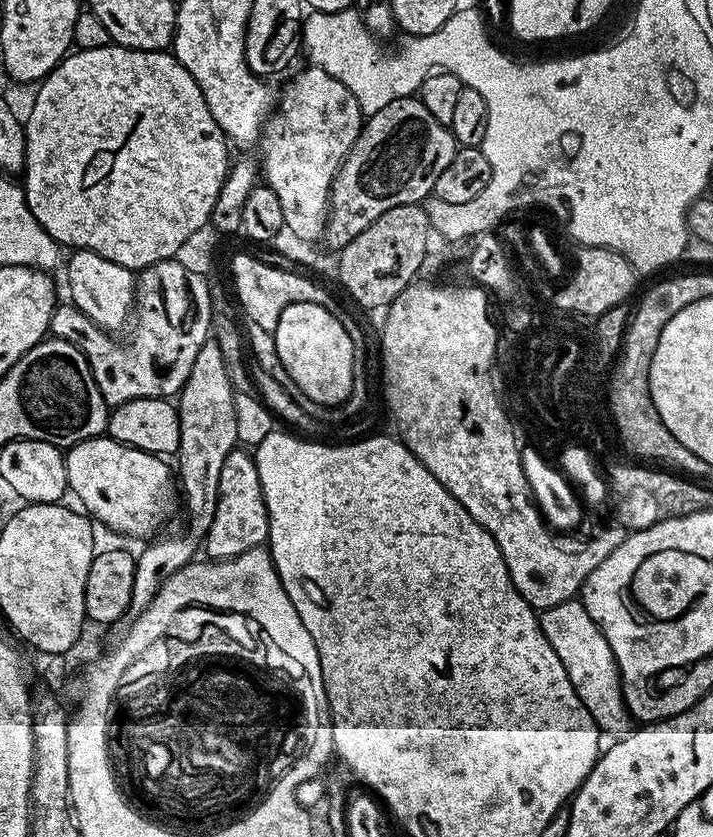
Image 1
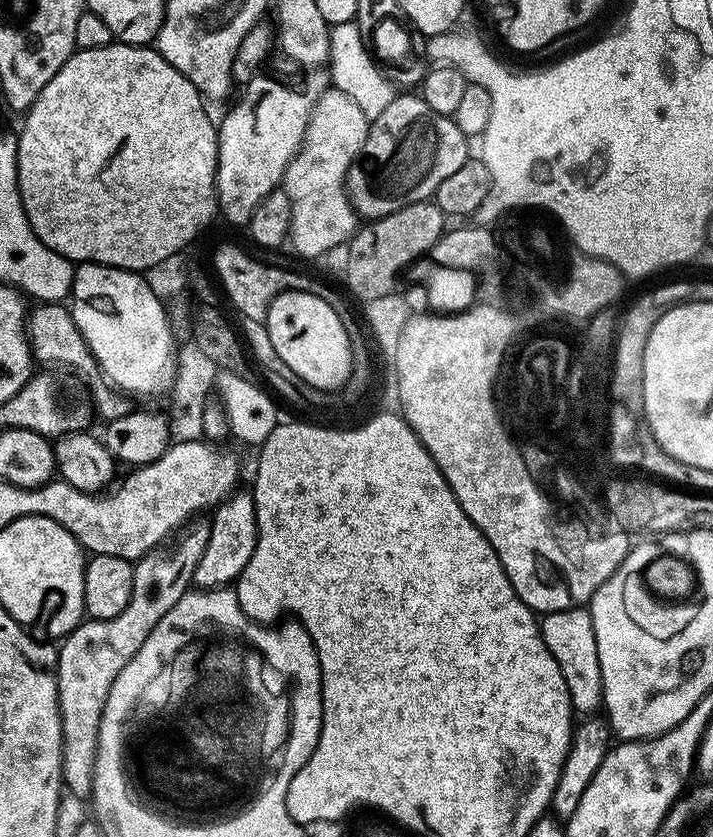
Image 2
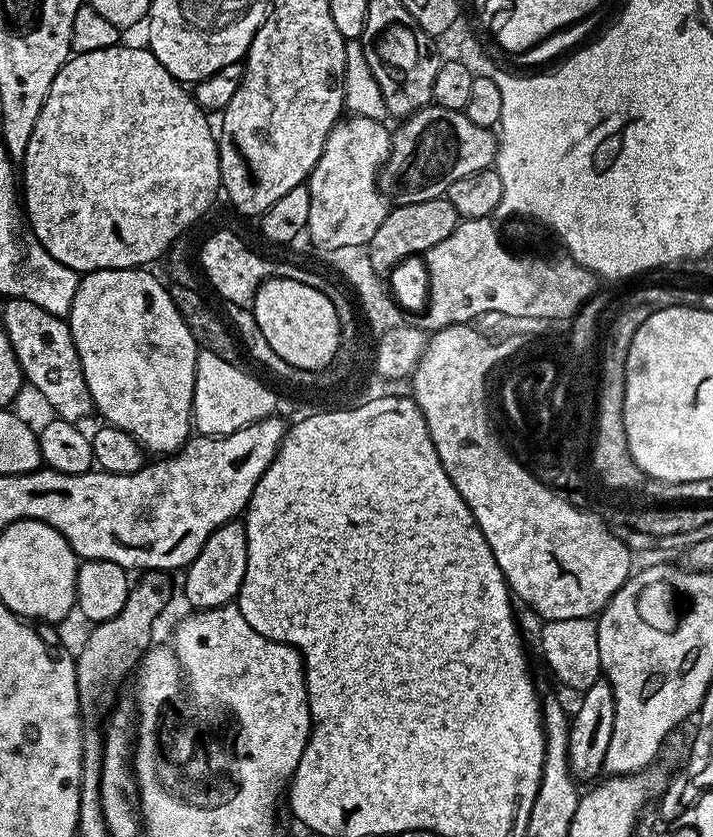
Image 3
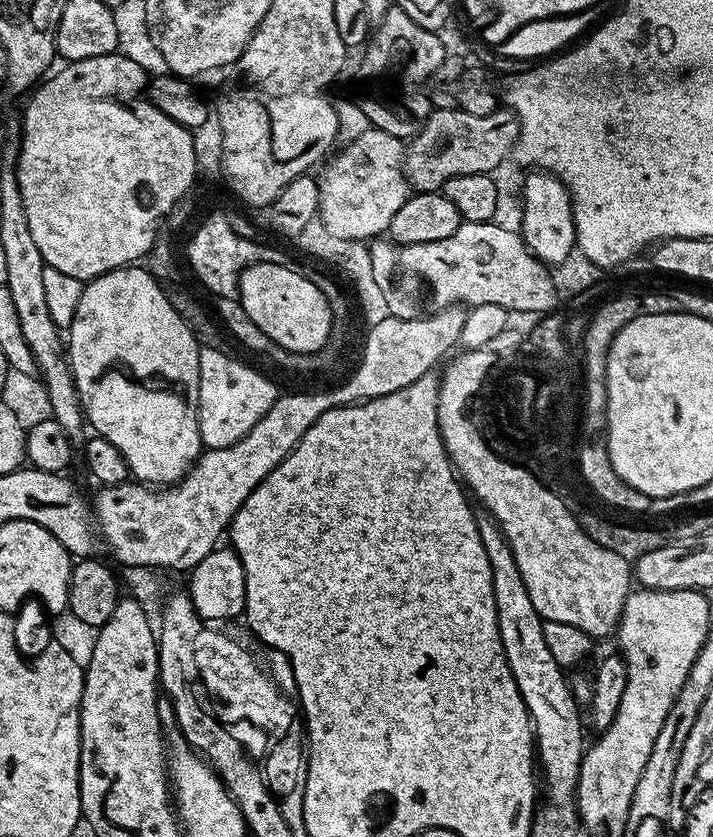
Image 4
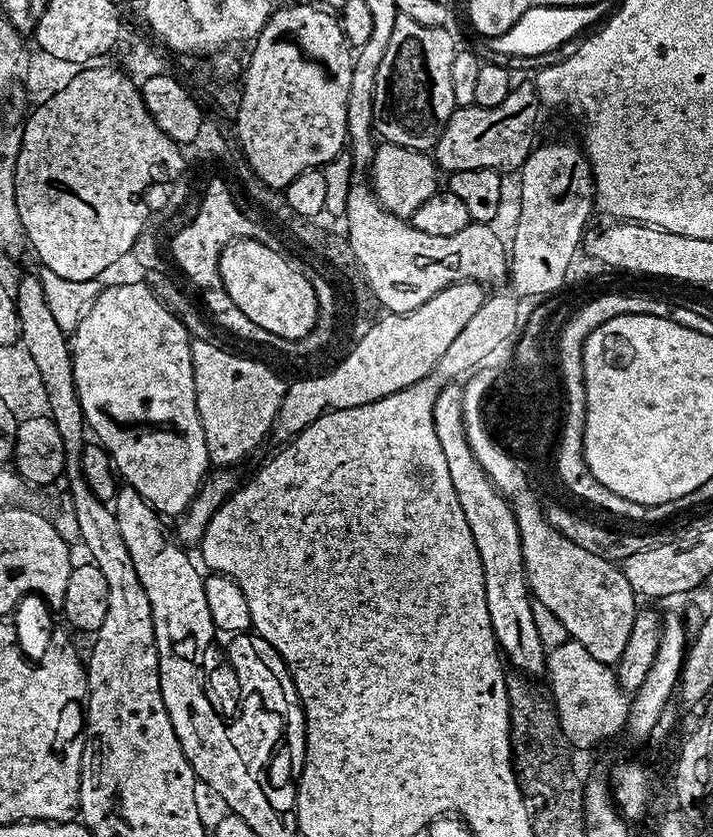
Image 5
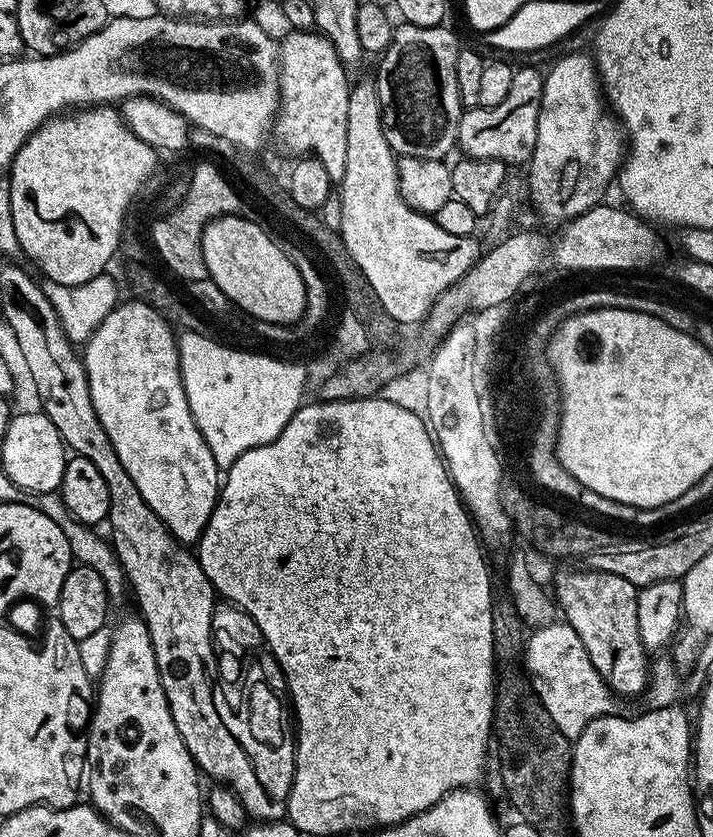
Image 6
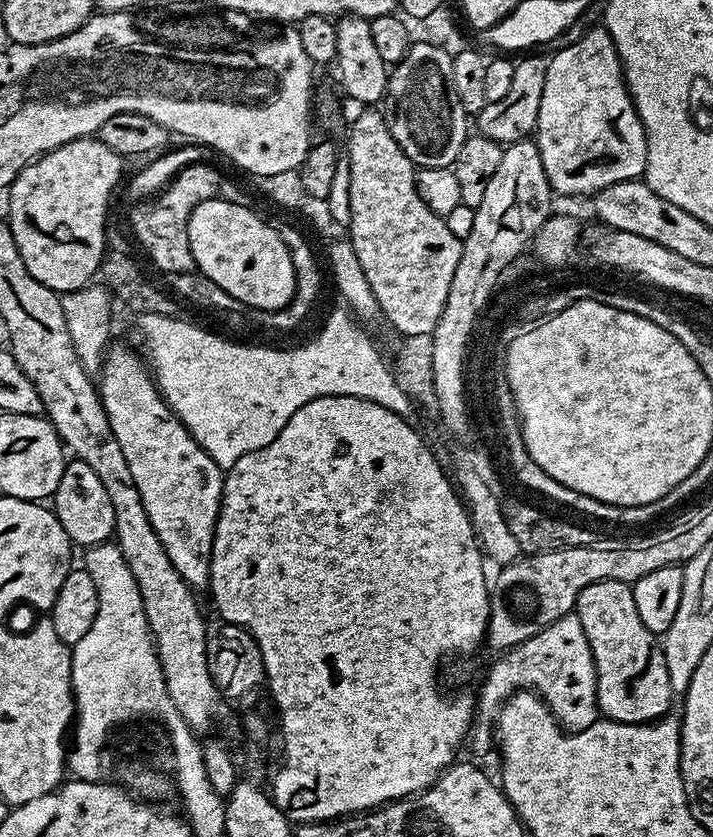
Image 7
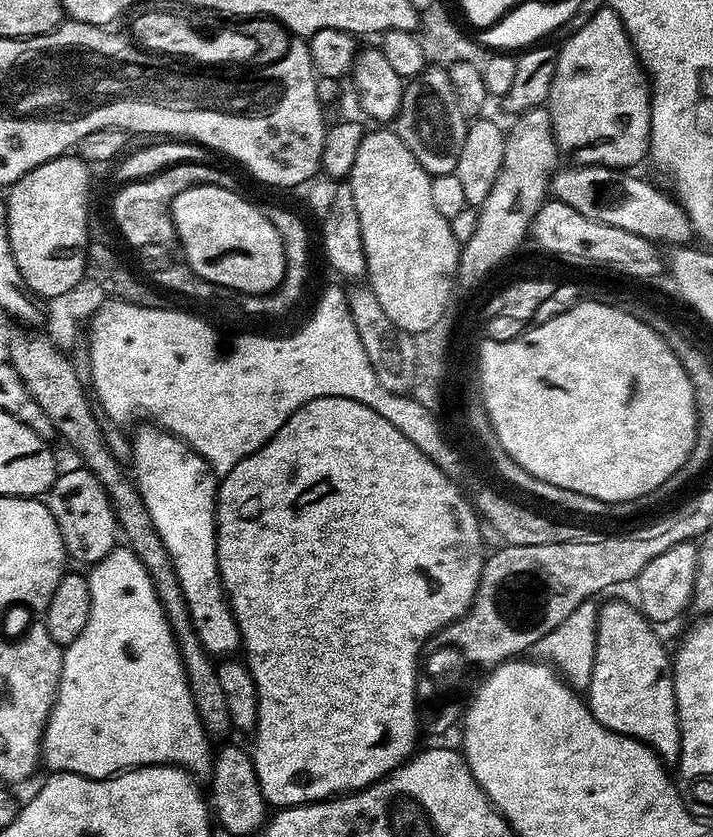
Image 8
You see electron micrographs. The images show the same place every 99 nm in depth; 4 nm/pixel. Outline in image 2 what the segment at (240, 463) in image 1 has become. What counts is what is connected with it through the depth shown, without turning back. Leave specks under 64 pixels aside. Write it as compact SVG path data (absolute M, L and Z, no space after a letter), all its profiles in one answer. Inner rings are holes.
M237 490L217 504L210 516L210 538L202 554L202 562L192 575L192 584L200 590L211 590L231 585L250 562L256 545L256 507L251 491Z

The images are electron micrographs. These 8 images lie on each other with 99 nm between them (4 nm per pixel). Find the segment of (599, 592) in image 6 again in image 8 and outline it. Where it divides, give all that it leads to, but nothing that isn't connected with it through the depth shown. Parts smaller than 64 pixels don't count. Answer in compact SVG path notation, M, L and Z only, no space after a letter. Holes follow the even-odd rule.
M609 598L604 602L597 614L596 653L592 680L586 689L588 709L602 726L641 740L647 748L655 750L665 765L675 765L680 759L680 715L676 709L670 652L664 649L657 629L639 607Z

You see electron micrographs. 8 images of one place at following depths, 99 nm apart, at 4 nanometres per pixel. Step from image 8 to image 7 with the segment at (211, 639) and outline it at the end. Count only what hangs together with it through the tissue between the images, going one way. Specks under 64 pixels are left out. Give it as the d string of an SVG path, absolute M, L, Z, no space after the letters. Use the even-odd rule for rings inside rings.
M115 348L105 355L104 364L98 373L100 401L110 418L110 430L114 430L114 438L118 438L122 454L126 454L130 474L134 477L134 486L138 486L142 506L150 518L150 526L154 526L154 534L158 534L170 562L174 562L174 570L182 574L184 581L193 590L207 589L225 473L214 462L214 458L210 458L210 454L202 450L202 446L190 434L190 430L186 430L184 423L173 414L168 401L160 395L149 365L142 359L141 353L131 352L128 348Z

